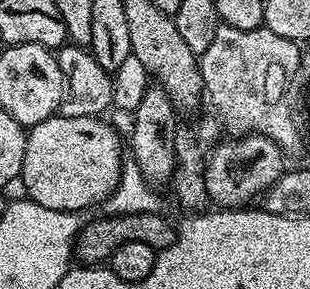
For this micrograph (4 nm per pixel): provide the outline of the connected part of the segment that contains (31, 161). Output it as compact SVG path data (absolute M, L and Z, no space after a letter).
M54 115L46 118L46 122L38 122L27 129L26 158L22 158L20 180L26 191L27 199L33 200L47 209L83 213L83 208L91 204L99 205L108 199L108 195L118 186L120 181L120 136L107 119L100 116L86 118L66 118Z

